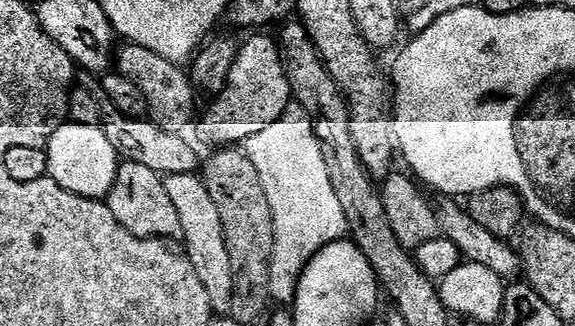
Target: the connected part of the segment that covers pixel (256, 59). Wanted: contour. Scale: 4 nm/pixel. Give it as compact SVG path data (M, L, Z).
M252 34L245 44L239 45L236 53L236 61L230 70L230 78L228 85L224 87L224 93L217 100L211 101L207 105L208 113L199 117L196 128L197 145L205 144L208 150L224 150L229 146L243 145L244 141L253 139L258 134L262 134L262 130L266 130L266 126L270 126L270 122L278 122L280 115L290 106L292 100L292 91L288 85L288 79L284 73L284 67L280 61L280 49L277 41L272 40L268 34Z

